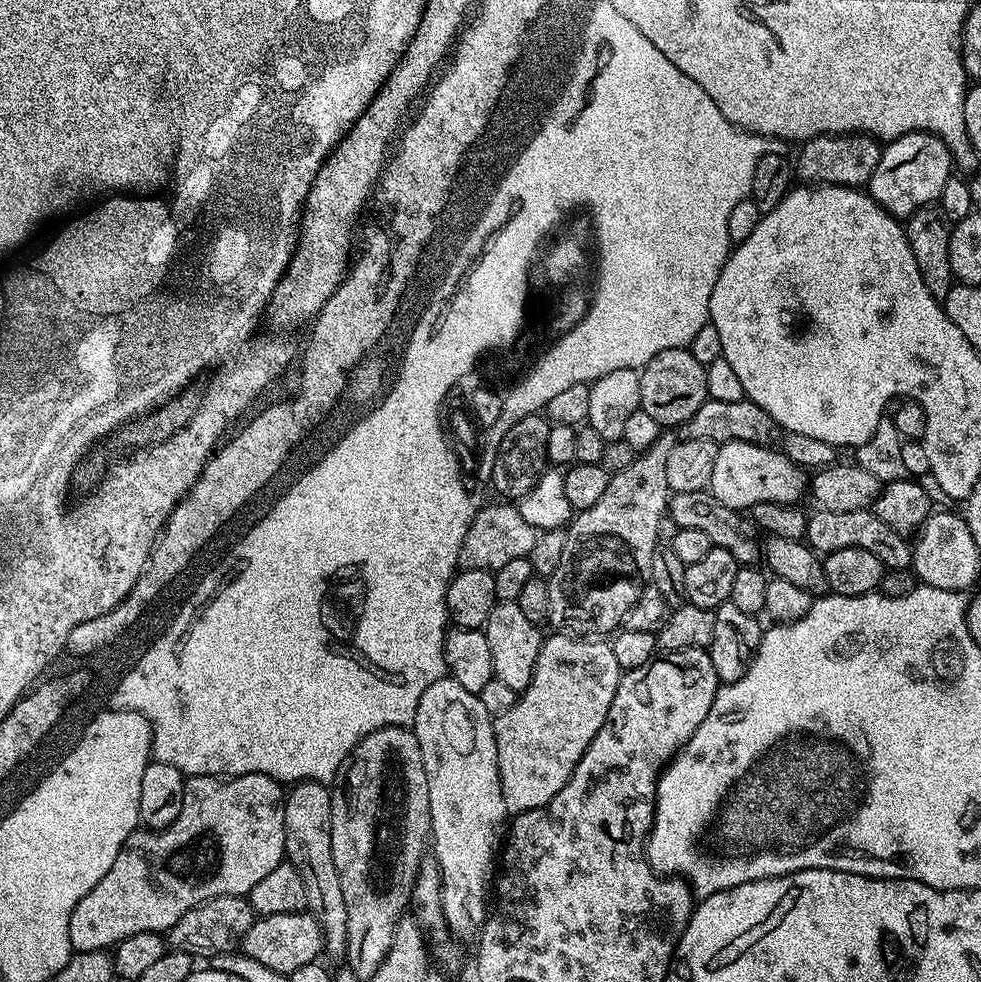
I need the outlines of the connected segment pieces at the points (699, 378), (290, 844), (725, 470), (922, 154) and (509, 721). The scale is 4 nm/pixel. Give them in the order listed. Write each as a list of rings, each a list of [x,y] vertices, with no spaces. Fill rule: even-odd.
[[[688,348],[662,350],[662,354],[654,354],[650,362],[639,369],[640,373],[640,411],[650,414],[654,422],[665,429],[672,430],[683,426],[688,419],[708,401],[706,390],[706,365],[698,362]]]
[[[302,780],[291,785],[284,802],[284,855],[287,863],[293,864],[303,879],[307,907],[311,915],[320,921],[320,929],[324,931],[323,951],[344,954],[348,950],[346,902],[342,882],[334,866],[334,854],[330,850],[328,823],[331,809],[332,794],[325,785],[316,780]]]
[[[730,442],[721,444],[718,458],[714,458],[714,474],[710,491],[712,497],[722,506],[737,510],[751,510],[756,504],[799,505],[800,495],[806,492],[805,473],[780,450],[763,444],[750,442]]]
[[[911,132],[897,140],[885,143],[880,153],[880,161],[874,170],[874,178],[866,185],[866,191],[878,207],[885,208],[891,216],[907,218],[919,208],[927,208],[939,201],[946,182],[953,179],[954,161],[950,150],[944,143],[930,132]]]
[[[563,630],[557,631],[552,635],[556,636],[550,637],[549,640],[547,637],[547,639],[541,643],[540,649],[538,650],[538,662],[534,666],[534,674],[530,678],[528,687],[519,693],[516,704],[510,706],[510,710],[506,710],[506,714],[495,717],[492,721],[492,729],[494,730],[494,738],[496,739],[496,749],[498,750],[500,793],[504,799],[505,809],[512,814],[519,813],[526,808],[541,808],[542,806],[546,806],[554,798],[554,794],[558,794],[558,790],[562,790],[562,786],[566,786],[566,782],[574,774],[574,770],[578,766],[582,754],[586,754],[590,742],[594,742],[598,730],[602,730],[602,726],[606,722],[606,714],[610,714],[610,702],[614,702],[614,694],[620,685],[622,669],[618,666],[618,658],[614,658],[614,650],[607,639],[574,636]]]

